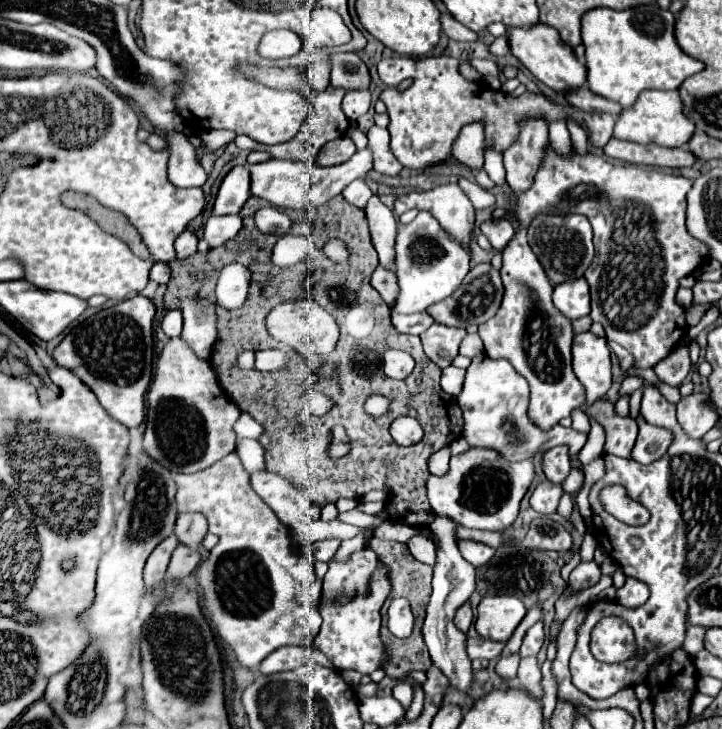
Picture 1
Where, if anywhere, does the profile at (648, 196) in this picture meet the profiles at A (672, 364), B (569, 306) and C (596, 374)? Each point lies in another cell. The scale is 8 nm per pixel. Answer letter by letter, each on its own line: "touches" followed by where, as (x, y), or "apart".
A: touches (666, 356)
B: touches (589, 293)
C: touches (608, 346)

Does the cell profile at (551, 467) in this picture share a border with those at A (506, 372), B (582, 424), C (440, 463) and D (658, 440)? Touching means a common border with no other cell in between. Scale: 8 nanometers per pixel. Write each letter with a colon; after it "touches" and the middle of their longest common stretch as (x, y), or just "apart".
A: touches (560, 444)
B: apart
C: apart
D: apart

